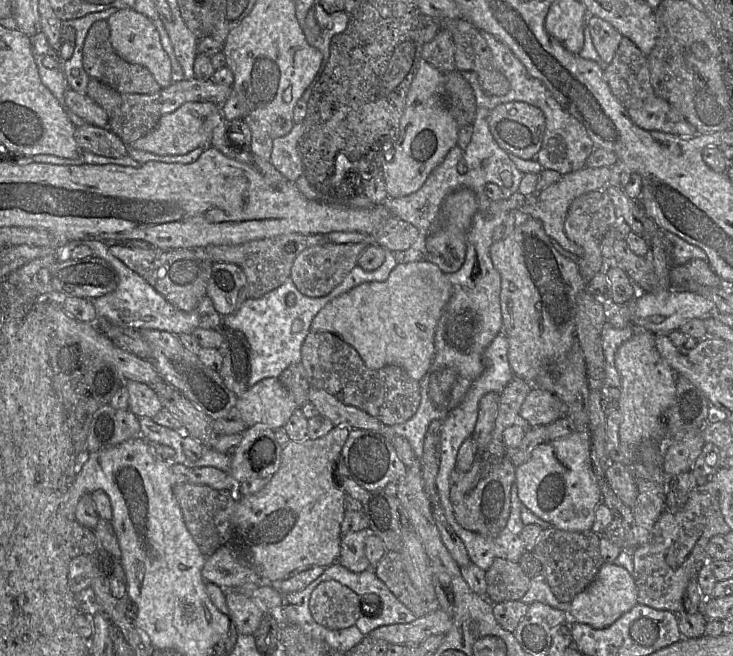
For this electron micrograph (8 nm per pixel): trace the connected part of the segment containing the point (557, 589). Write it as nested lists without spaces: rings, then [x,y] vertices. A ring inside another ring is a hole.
[[[546,528],[532,550],[543,567],[543,578],[559,601],[571,603],[595,579],[604,561],[600,553],[601,535],[593,530],[567,531]]]

